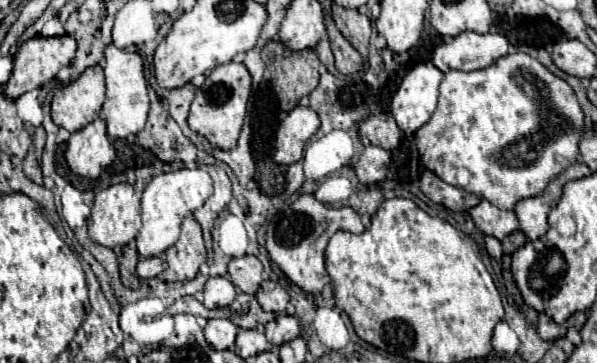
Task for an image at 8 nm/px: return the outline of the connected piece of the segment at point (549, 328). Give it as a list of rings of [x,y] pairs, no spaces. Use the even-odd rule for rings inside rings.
[[[539,314],[537,332],[539,332],[539,336],[541,336],[543,340],[551,340],[551,342],[553,342],[553,340],[557,340],[557,338],[565,336],[567,328],[569,328],[569,322],[557,324],[557,322],[553,322],[549,316],[545,316],[545,314]]]

